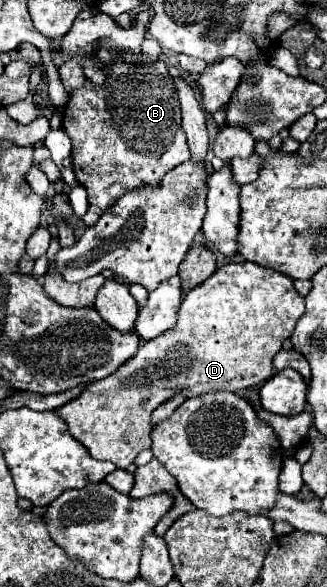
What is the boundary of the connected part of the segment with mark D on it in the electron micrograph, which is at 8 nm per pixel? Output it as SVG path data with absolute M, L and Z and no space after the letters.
M252 261L226 263L184 297L174 329L146 341L138 349L138 357L134 355L114 375L88 385L82 395L58 407L56 413L68 423L68 431L72 433L72 437L80 441L94 459L112 461L118 469L126 469L140 451L150 449L150 415L172 395L184 393L186 397L198 397L216 391L240 393L248 387L258 387L268 381L274 371L274 355L282 349L282 341L292 335L302 315L304 299L294 289L294 279Z

